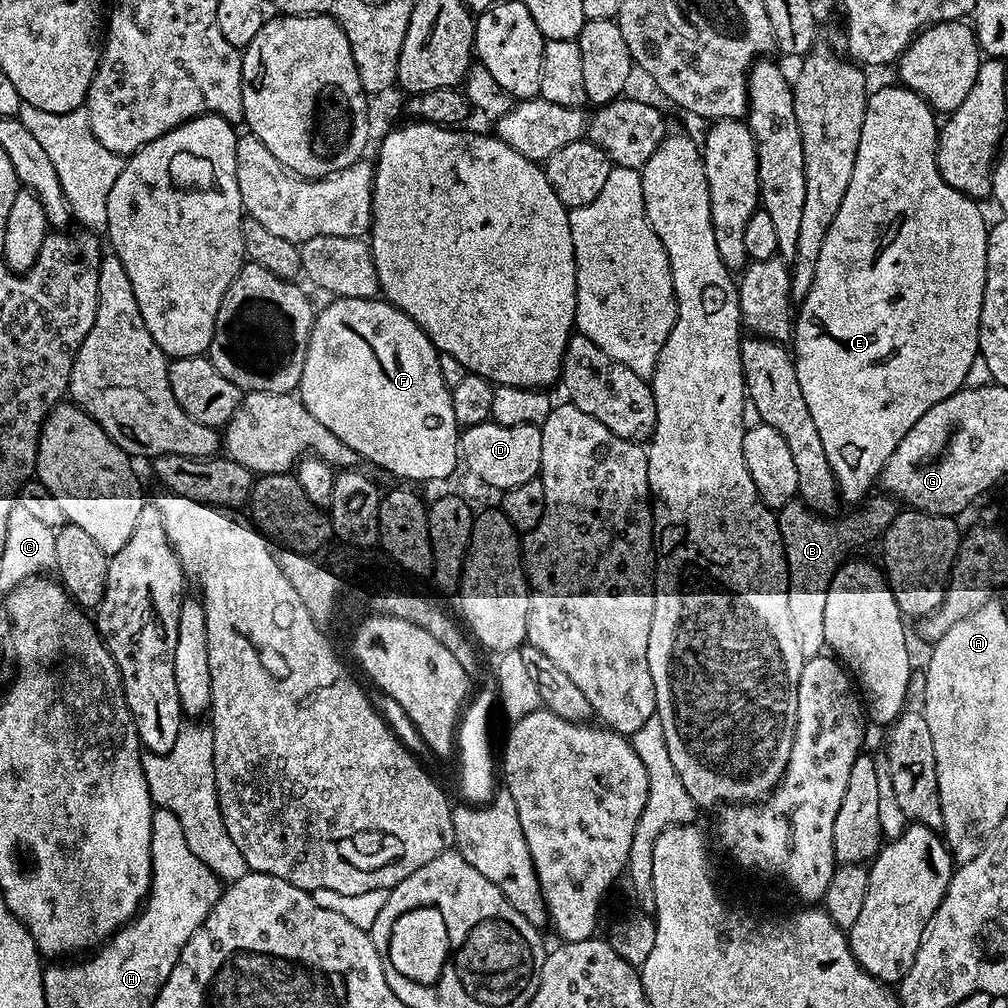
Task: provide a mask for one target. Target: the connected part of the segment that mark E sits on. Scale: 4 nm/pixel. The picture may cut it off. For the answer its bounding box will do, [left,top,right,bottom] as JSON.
[794,86,989,501]

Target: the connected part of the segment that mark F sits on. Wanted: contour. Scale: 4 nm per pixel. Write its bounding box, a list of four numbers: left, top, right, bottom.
[298,296,461,481]

